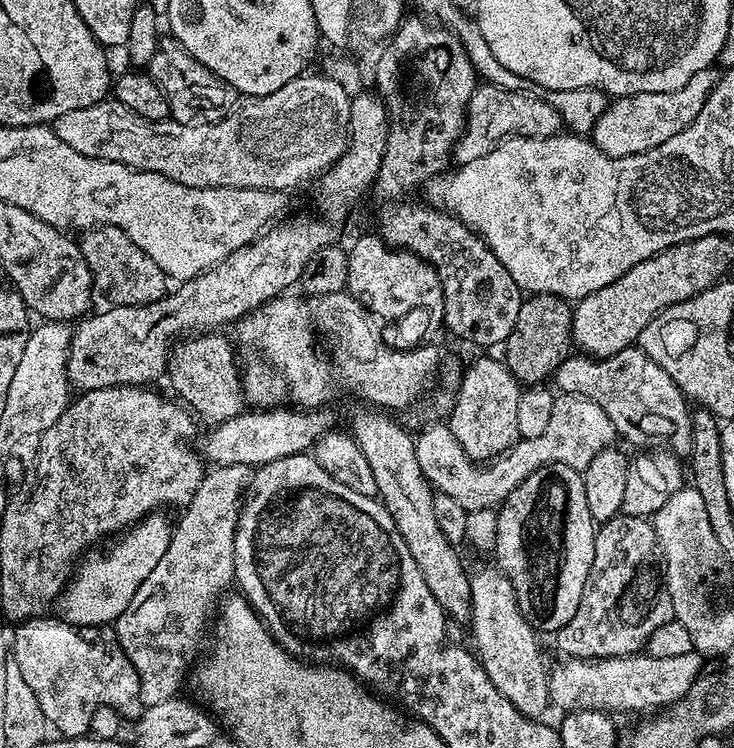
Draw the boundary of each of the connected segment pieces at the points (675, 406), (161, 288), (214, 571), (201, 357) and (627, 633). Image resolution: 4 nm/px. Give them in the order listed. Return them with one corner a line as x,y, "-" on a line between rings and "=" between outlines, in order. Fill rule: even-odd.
638,346
622,350
618,354
606,357
605,360
589,358
583,354
569,355
568,359
562,362
562,366
558,366
554,384
561,393
585,396
587,400
598,402
598,406
606,410
606,418
610,418
610,422
616,427
617,437
640,440
645,436
648,440
657,440
661,449
681,458
691,453
692,412
689,401
674,382
674,378
670,378
670,374
666,374
666,370
662,370
662,366
658,366
658,362
651,360
=
101,224
87,229
79,237
78,243
82,250
82,258
86,258
86,266
90,266
92,278
97,289
100,288
109,296
113,305
117,304
149,304
160,300
169,291
170,280
162,269
122,230
109,224
=
217,464
205,471
194,498
181,511
180,521
175,521
166,554
154,566
150,578
138,586
130,606
114,621
118,642
138,670
140,698
145,705
166,702
179,693
180,683
197,659
204,627
209,627
218,601
231,589
228,587
233,587
236,519
249,479
247,464
=
208,330
203,334
192,334
181,339
171,349
170,363
166,369
167,375
169,377
172,375
172,386
177,392
175,395
201,421
204,419
205,425
208,426
226,422
240,415
246,408
238,356
232,353
232,344
223,336
224,334
220,330
=
621,514
597,527
594,562
582,590
582,602
574,610
574,618
554,633
554,640
568,658
635,656
647,645
650,634
673,618
656,528
651,519

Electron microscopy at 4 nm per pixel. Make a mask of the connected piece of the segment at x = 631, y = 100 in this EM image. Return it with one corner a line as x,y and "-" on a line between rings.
711,67
698,70
698,74
694,74
694,78
686,82
686,86
678,86
678,90
615,97
602,114
602,118
598,118
598,122
593,126
590,139
602,154
613,158
654,150
662,146
662,142
674,138
674,134
686,130
686,126
690,126
690,122
698,118
698,110
706,106
706,98
710,98
710,90
714,90
717,79
717,69

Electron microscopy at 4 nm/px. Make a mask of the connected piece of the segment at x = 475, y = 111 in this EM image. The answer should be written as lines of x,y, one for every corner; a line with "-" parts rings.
481,83
470,98
464,121
464,133
454,149
454,160
457,165
474,162
482,154
490,154
497,144
509,136
529,136
531,140
557,135
562,128
562,117
554,106
543,95
531,96
527,90
515,92
500,88
496,84

